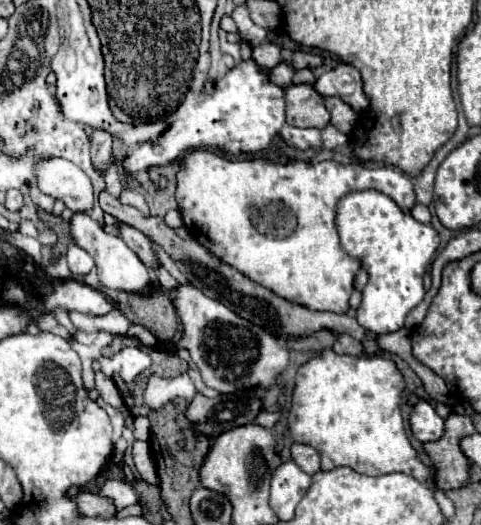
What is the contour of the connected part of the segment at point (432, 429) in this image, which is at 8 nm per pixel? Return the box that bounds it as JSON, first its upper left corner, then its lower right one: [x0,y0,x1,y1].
[411,401,443,443]

